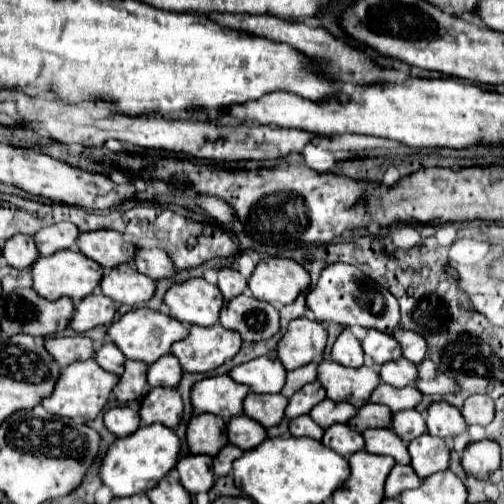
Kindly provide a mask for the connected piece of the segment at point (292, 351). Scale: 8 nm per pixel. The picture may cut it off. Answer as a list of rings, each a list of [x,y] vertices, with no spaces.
[[[294,319],[290,321],[286,333],[276,345],[276,357],[286,371],[308,365],[314,359],[320,359],[326,345],[326,329],[318,321]]]

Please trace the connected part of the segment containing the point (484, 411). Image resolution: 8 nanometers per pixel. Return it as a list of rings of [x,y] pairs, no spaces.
[[[472,395],[464,401],[462,415],[466,425],[486,427],[494,419],[494,403],[488,395]]]

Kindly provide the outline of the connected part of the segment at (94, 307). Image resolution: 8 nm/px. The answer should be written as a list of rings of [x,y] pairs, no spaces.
[[[94,291],[92,295],[84,297],[74,305],[74,315],[70,321],[70,327],[78,333],[84,333],[96,325],[108,325],[116,313],[118,305],[102,295],[100,291]]]

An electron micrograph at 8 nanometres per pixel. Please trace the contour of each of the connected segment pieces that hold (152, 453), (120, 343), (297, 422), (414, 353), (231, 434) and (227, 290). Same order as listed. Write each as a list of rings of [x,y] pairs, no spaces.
[[[154,423],[142,425],[138,431],[126,437],[118,437],[108,451],[104,453],[98,469],[98,479],[102,485],[110,487],[114,497],[130,497],[138,493],[146,493],[148,489],[156,487],[156,483],[176,465],[180,451],[180,439],[174,435],[172,429]]]
[[[138,307],[128,313],[124,313],[118,321],[114,321],[108,329],[108,339],[124,353],[126,359],[138,359],[144,363],[154,363],[162,355],[170,353],[172,343],[180,341],[184,335],[188,335],[188,327],[170,315],[162,311],[152,311],[148,307]]]
[[[300,415],[300,417],[296,417],[296,419],[290,419],[290,425],[288,425],[288,429],[290,429],[290,433],[292,435],[296,435],[296,437],[302,437],[302,435],[306,435],[306,437],[312,437],[312,439],[322,439],[322,427],[318,427],[308,415]]]
[[[394,329],[392,337],[400,343],[402,347],[402,355],[412,361],[412,363],[420,363],[420,359],[424,359],[426,355],[426,341],[422,335],[412,333],[412,331],[404,331],[404,329]]]
[[[238,415],[228,421],[226,435],[232,445],[240,447],[242,451],[248,451],[266,439],[266,429],[254,419],[248,419],[246,415]]]
[[[220,269],[218,271],[218,289],[222,291],[224,299],[232,299],[246,289],[246,277],[242,277],[234,269]]]

